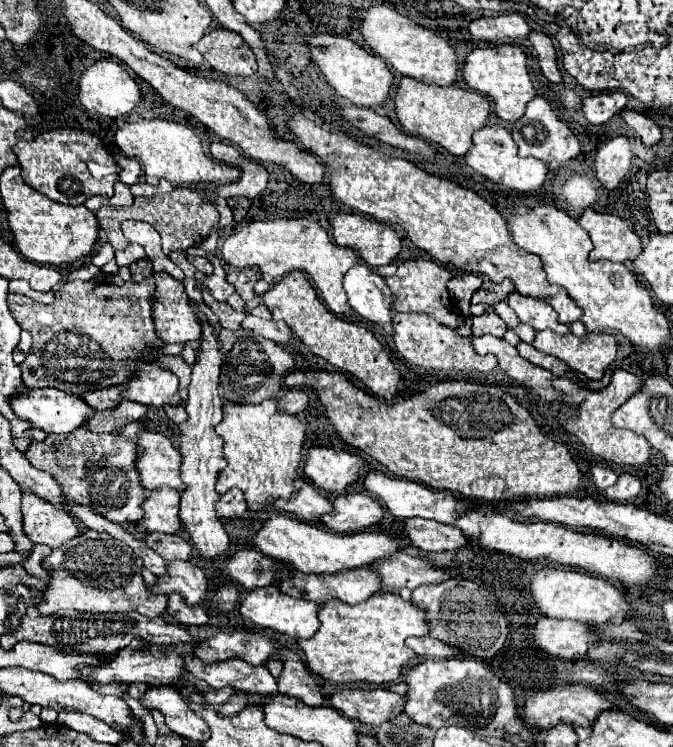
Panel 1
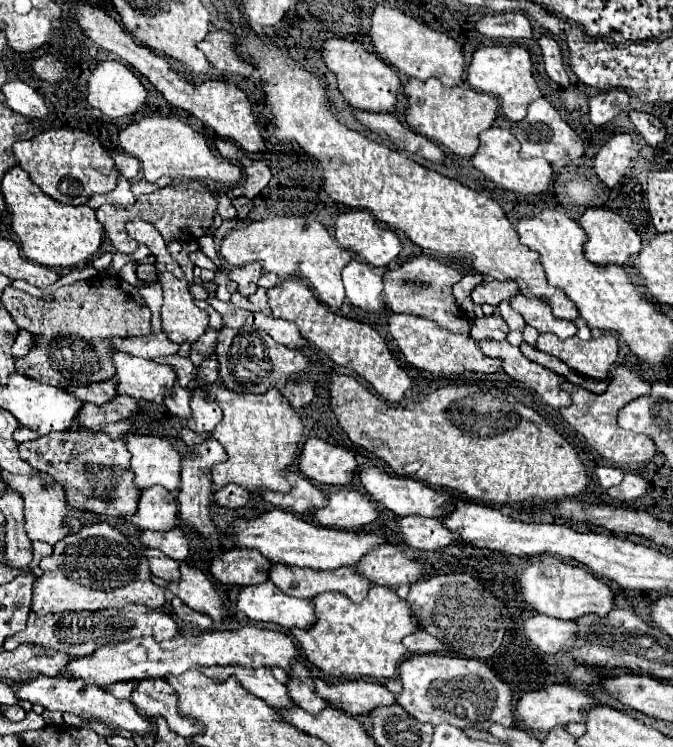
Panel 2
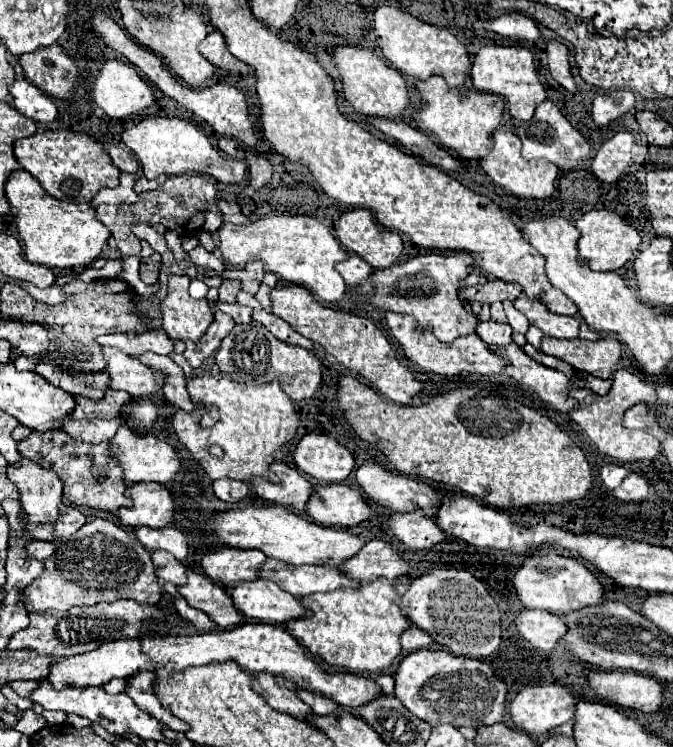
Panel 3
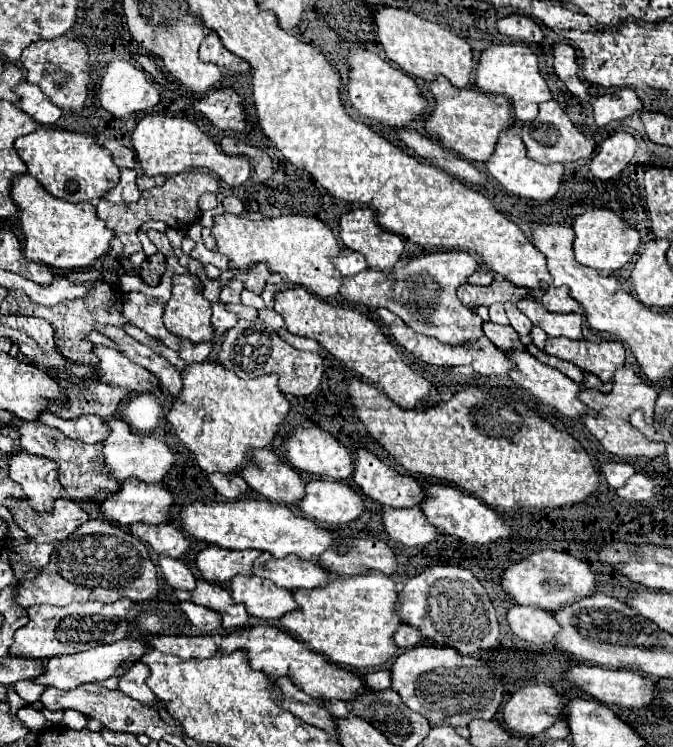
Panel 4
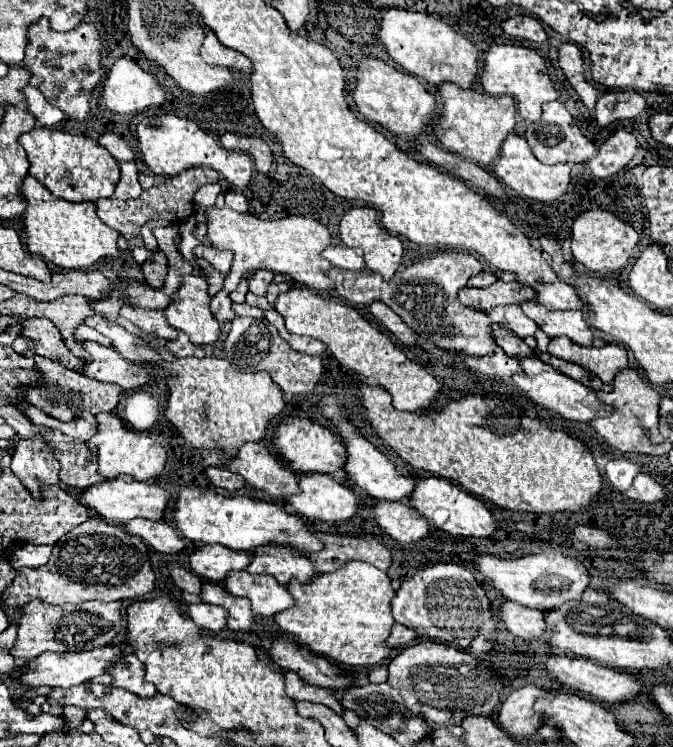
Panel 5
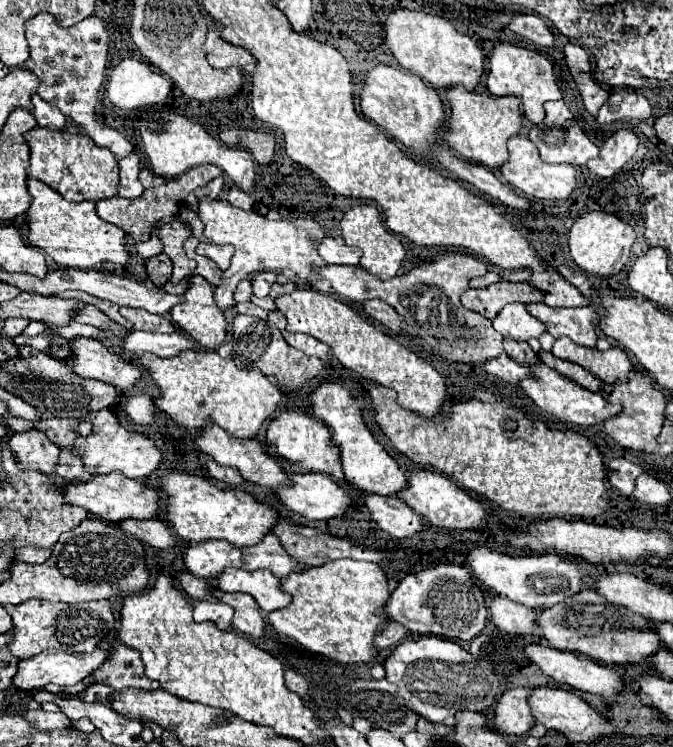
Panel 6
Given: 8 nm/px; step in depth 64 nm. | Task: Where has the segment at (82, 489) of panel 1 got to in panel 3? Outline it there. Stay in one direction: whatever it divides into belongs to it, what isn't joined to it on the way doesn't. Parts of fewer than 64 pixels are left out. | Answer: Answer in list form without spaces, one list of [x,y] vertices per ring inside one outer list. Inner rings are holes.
[[[50,430],[50,432],[32,432],[26,440],[18,444],[18,452],[36,462],[38,466],[52,468],[58,478],[66,486],[64,494],[64,504],[68,506],[88,506],[94,510],[102,512],[116,512],[120,508],[132,506],[132,500],[126,498],[126,482],[120,466],[114,464],[112,452],[110,452],[110,442],[82,442],[72,436],[68,436],[64,430]]]

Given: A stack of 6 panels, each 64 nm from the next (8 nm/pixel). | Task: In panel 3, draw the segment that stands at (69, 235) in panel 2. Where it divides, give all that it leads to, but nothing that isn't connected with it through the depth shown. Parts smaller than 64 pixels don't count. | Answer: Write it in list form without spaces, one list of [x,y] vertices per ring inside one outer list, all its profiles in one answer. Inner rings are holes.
[[[22,168],[8,176],[4,192],[16,218],[16,230],[24,240],[24,256],[34,264],[60,270],[88,266],[100,256],[110,238],[110,230],[96,220],[96,212],[90,204],[68,204],[52,198]]]

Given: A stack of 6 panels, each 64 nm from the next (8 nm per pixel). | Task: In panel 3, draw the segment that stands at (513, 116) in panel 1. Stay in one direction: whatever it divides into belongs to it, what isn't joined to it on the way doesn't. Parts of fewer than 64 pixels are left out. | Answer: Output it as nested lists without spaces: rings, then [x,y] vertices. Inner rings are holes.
[[[484,46],[478,50],[472,62],[470,72],[472,84],[480,92],[492,92],[506,100],[506,108],[512,118],[528,120],[536,104],[546,100],[546,90],[540,84],[536,70],[534,70],[534,54],[524,46]]]

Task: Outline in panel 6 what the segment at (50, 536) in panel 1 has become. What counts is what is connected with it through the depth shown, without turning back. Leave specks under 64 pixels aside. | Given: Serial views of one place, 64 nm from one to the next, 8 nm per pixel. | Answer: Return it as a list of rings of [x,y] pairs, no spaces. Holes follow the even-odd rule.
[[[30,430],[22,434],[12,434],[8,440],[10,450],[22,470],[36,470],[42,474],[54,474],[58,466],[60,448],[48,440],[46,434]]]

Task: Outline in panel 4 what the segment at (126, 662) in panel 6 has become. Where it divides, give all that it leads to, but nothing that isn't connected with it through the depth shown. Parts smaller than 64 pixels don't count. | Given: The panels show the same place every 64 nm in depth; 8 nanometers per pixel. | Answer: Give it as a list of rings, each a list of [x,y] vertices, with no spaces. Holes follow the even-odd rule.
[[[136,662],[132,666],[132,670],[128,670],[122,678],[120,678],[120,690],[124,694],[128,694],[130,698],[138,700],[140,704],[148,704],[148,706],[156,706],[158,698],[152,694],[152,690],[146,686],[146,678],[148,678],[150,670],[146,664]]]

